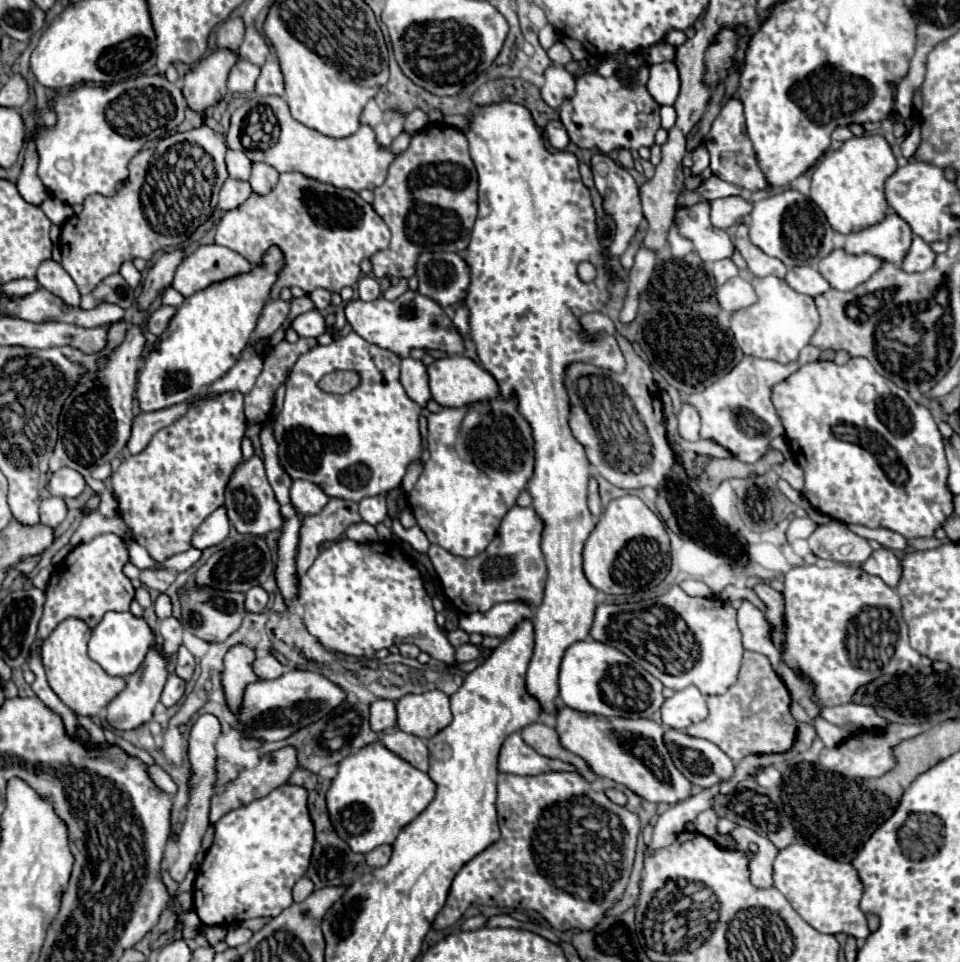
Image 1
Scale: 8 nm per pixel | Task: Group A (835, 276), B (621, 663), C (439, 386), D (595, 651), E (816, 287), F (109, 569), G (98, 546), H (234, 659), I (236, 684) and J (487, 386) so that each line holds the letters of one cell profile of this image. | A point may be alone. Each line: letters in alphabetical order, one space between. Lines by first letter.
A
B D
C J
E
F G
H I

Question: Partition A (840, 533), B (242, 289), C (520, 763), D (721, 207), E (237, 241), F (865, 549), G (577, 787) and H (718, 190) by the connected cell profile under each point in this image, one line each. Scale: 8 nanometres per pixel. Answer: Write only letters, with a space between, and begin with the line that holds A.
A F
B
C
D
E
G
H

